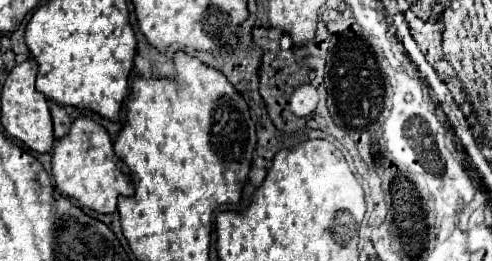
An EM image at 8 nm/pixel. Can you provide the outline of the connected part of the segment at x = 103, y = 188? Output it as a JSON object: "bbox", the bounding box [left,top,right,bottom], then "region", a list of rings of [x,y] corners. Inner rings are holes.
{"bbox":[51,116,131,214],"region":[[[79,116],[71,122],[69,132],[53,142],[51,148],[51,172],[57,188],[69,198],[79,200],[79,204],[97,210],[101,214],[111,214],[117,210],[117,196],[131,196],[131,172],[125,162],[113,152],[111,138],[107,130],[91,120],[89,116]]]}

